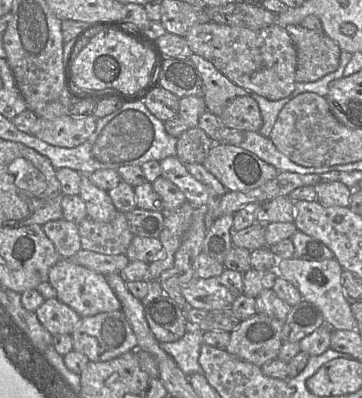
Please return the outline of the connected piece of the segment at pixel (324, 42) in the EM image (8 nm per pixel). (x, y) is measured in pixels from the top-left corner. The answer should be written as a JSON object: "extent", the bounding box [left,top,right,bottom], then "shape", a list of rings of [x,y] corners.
{"extent":[285,25,340,82],"shape":[[[301,25],[285,27],[297,52],[296,82],[315,82],[337,70],[340,62],[340,47],[324,32],[315,32]]]}

